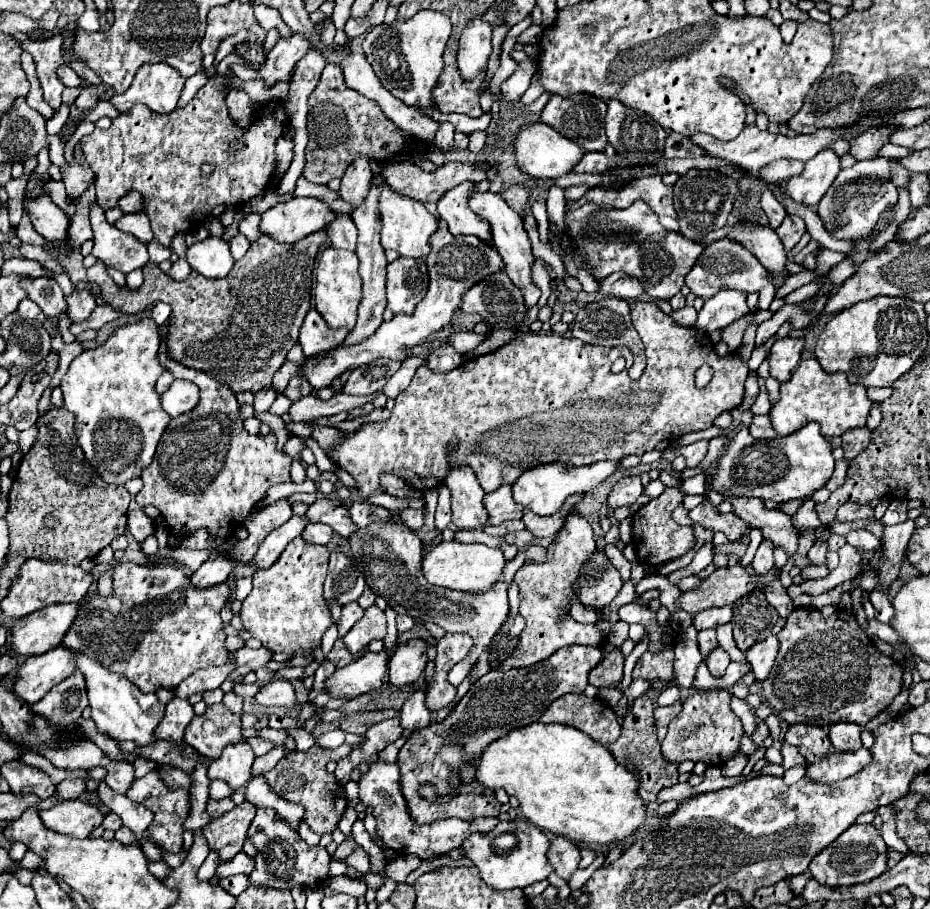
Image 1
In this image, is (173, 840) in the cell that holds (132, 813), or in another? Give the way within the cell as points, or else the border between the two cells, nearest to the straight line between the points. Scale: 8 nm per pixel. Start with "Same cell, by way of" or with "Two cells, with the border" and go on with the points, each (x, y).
Two cells, with the border (126, 794), (133, 802), (141, 804), (141, 806), (148, 808), (154, 814), (153, 821), (149, 824), (147, 831)

